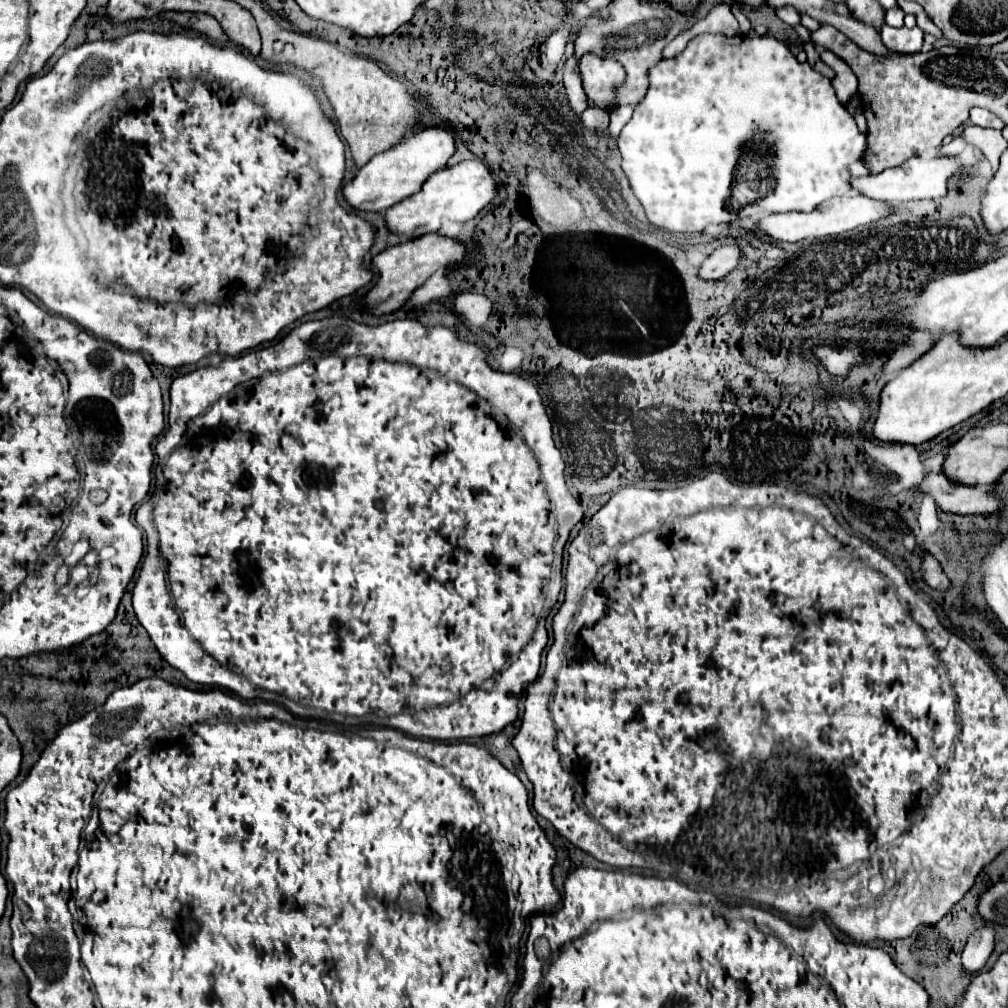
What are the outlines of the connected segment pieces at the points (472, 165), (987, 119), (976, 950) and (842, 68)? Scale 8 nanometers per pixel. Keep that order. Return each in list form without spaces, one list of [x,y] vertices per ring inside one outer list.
[[[477,158],[463,160],[451,168],[431,174],[417,194],[385,210],[385,220],[393,234],[405,238],[417,238],[429,232],[437,232],[445,222],[467,222],[475,218],[485,206],[493,202],[497,192],[499,184],[495,182],[485,162]]]
[[[971,108],[971,114],[969,114],[969,120],[975,124],[975,126],[981,126],[981,128],[1005,128],[1005,124],[989,110],[985,108]]]
[[[983,926],[969,936],[967,948],[963,950],[963,968],[965,972],[977,972],[983,968],[995,948],[995,928]]]
[[[825,50],[825,52],[821,54],[821,60],[835,70],[837,76],[835,76],[835,80],[833,80],[833,88],[835,88],[837,98],[841,100],[841,104],[845,104],[845,102],[851,98],[851,94],[857,92],[858,80],[856,75],[849,66],[845,66],[845,62],[843,62],[839,56],[835,56],[835,54],[829,52],[829,50]]]

